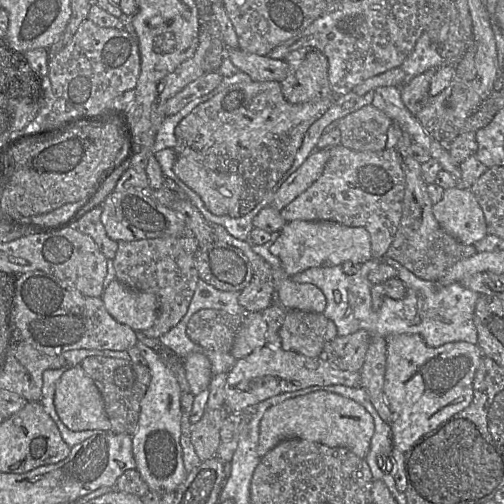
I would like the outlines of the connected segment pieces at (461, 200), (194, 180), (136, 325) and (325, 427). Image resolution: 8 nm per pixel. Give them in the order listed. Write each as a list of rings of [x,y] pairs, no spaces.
[[[460,185],[444,190],[441,200],[433,204],[433,215],[444,231],[465,245],[473,245],[488,234],[485,217],[477,199],[470,189]]]
[[[176,156],[173,171],[185,185],[200,196],[206,208],[216,216],[228,215],[238,202],[244,188],[244,179],[241,175],[215,172],[184,156]]]
[[[117,279],[110,282],[101,299],[117,322],[135,332],[149,329],[158,317],[158,300],[154,294],[131,289]]]
[[[319,391],[269,408],[260,421],[257,452],[262,458],[282,440],[300,438],[329,447],[346,447],[358,457],[366,458],[374,429],[374,420],[363,406],[341,395]]]

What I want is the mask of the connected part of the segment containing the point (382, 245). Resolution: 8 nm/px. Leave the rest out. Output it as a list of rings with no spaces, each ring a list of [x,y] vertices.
[[[339,144],[328,151],[330,156],[321,176],[280,214],[286,222],[333,221],[365,228],[370,235],[372,258],[381,260],[386,257],[402,217],[405,176],[397,150],[360,152]]]

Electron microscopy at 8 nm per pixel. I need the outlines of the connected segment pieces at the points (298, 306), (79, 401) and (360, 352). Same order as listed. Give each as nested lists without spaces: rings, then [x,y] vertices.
[[[272,268],[272,284],[275,302],[286,310],[300,310],[323,313],[326,298],[322,291],[312,284],[293,281],[281,268]]]
[[[81,365],[70,367],[62,374],[57,382],[54,404],[59,418],[71,431],[111,431],[111,423],[105,412],[102,395]]]
[[[358,330],[347,336],[337,336],[331,341],[325,341],[323,357],[341,370],[360,372],[370,339],[371,336],[366,330]]]

